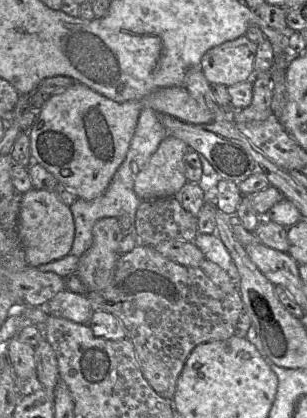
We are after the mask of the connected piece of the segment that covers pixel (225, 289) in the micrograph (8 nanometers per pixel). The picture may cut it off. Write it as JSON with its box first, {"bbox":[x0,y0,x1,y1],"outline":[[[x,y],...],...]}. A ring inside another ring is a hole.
{"bbox":[86,244,244,400],"outline":[[[144,244],[122,254],[109,285],[100,291],[87,292],[86,297],[94,312],[109,312],[122,322],[144,377],[158,395],[168,400],[173,400],[178,378],[192,351],[200,344],[227,340],[234,336],[244,311],[239,288],[234,283],[218,286],[200,268],[176,263],[153,246]]]}

